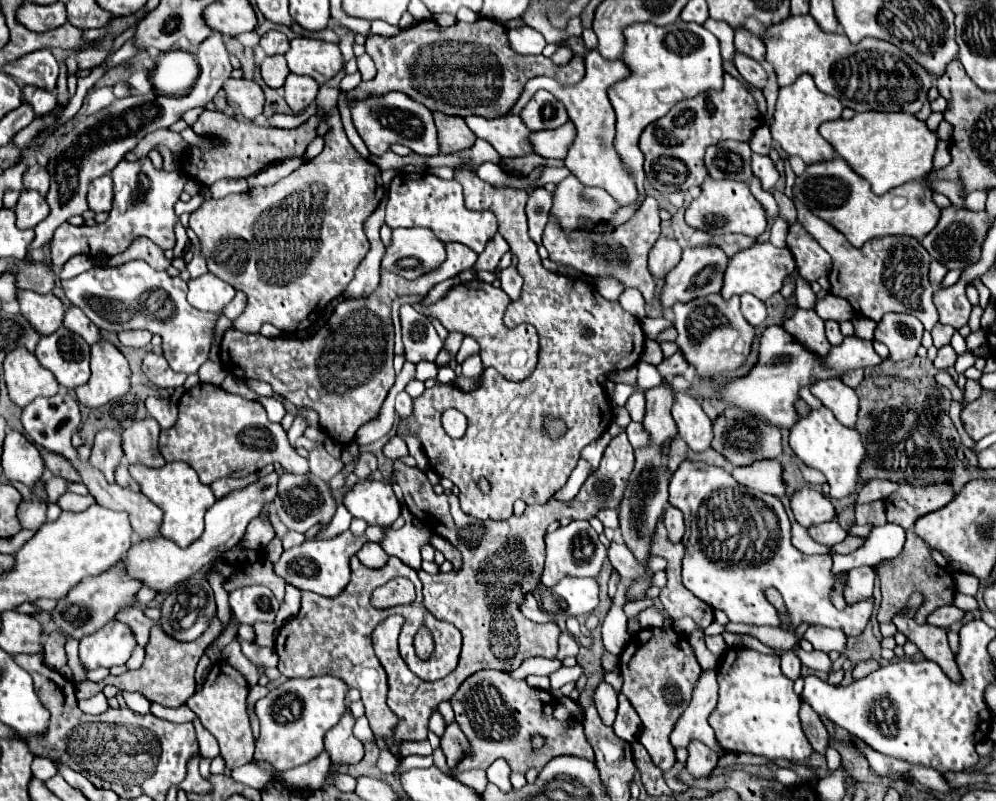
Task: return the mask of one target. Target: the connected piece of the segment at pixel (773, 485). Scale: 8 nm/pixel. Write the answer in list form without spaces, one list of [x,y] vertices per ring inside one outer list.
[[[760,459],[746,467],[734,467],[732,477],[746,485],[754,487],[762,493],[770,493],[782,497],[786,493],[786,483],[782,479],[782,465],[778,459]]]

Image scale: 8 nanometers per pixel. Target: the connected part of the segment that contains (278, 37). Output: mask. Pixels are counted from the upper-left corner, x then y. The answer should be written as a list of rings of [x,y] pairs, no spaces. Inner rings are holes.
[[[268,31],[260,37],[260,47],[266,55],[278,55],[288,51],[288,37],[280,31]]]

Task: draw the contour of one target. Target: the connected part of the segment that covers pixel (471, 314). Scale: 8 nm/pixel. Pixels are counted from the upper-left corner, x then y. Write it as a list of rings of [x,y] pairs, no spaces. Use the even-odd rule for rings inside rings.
[[[474,279],[454,287],[452,291],[448,291],[444,299],[440,299],[436,305],[428,309],[424,309],[422,305],[414,305],[414,307],[420,313],[434,315],[442,325],[472,325],[474,319],[480,319],[480,347],[482,347],[484,367],[494,367],[500,375],[504,375],[510,381],[522,381],[534,371],[538,363],[539,335],[530,324],[523,323],[514,329],[508,329],[502,323],[502,315],[508,303],[510,303],[510,297],[500,287]]]

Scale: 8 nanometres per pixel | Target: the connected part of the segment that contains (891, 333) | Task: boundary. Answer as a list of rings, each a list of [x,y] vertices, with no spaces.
[[[886,313],[874,329],[874,339],[888,347],[892,361],[904,361],[916,355],[922,331],[924,327],[914,315]]]

